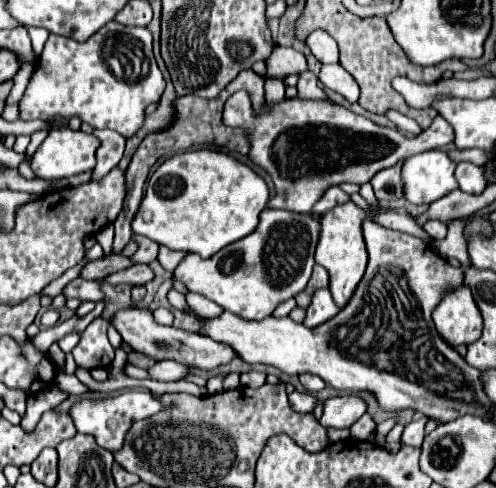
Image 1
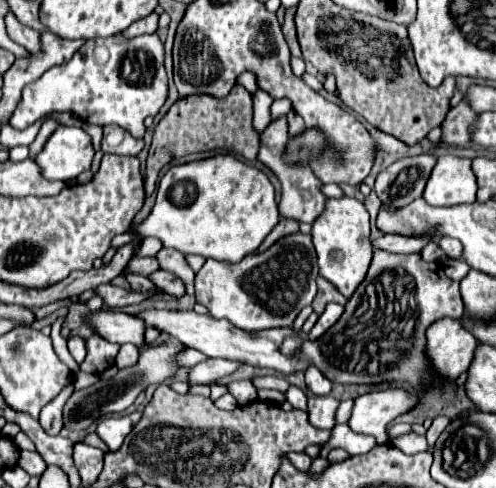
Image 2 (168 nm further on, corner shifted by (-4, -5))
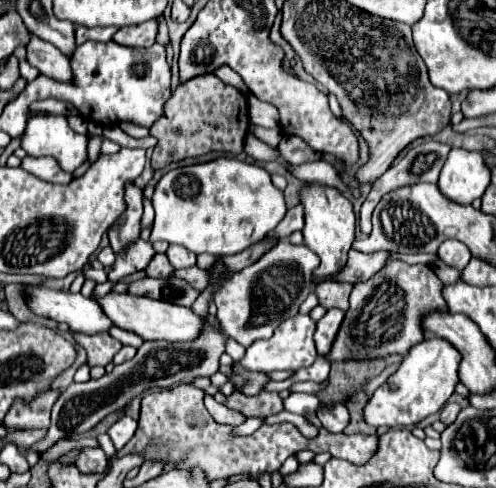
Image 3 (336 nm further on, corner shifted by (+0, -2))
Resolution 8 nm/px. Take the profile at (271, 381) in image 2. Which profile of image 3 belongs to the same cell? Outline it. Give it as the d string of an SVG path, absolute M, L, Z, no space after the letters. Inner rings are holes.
M327 380L319 384L311 381L298 382L295 384L291 384L291 388L289 388L289 390L292 392L305 392L308 394L316 395L317 392L319 392L319 390L323 390L323 388L325 388L328 383L329 382L327 382Z

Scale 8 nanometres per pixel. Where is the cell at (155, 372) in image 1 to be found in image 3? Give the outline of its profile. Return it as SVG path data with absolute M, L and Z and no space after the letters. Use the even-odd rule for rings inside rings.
M297 314L297 316L281 322L281 326L277 326L277 330L271 338L253 342L253 346L249 346L245 350L245 356L235 364L243 366L245 370L253 370L253 372L271 372L271 370L295 372L299 368L311 366L317 358L317 350L313 344L313 332L315 332L315 322L309 318L309 314Z

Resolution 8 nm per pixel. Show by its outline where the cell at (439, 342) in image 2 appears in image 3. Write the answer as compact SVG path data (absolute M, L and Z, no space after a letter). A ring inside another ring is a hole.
M429 338L413 346L401 360L397 372L393 372L383 386L375 390L375 394L367 400L363 408L363 420L373 426L415 426L429 414L435 414L443 408L449 396L459 382L457 368L461 362L459 350L445 342L443 338Z

